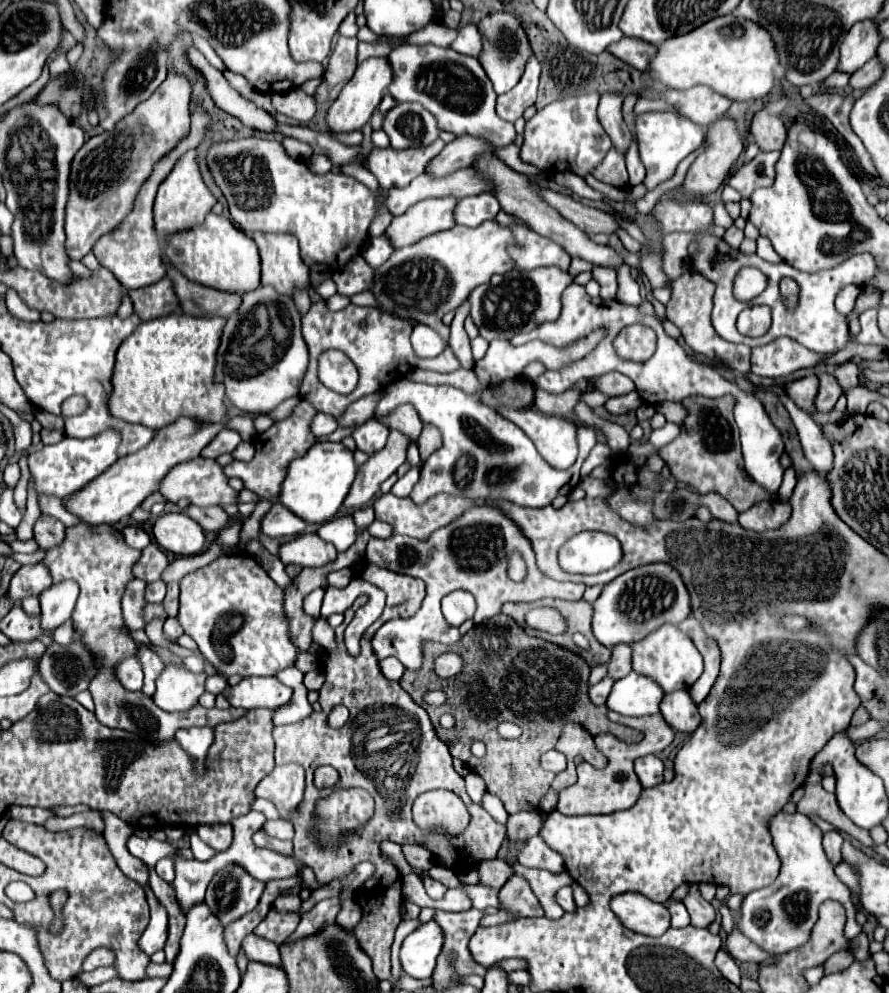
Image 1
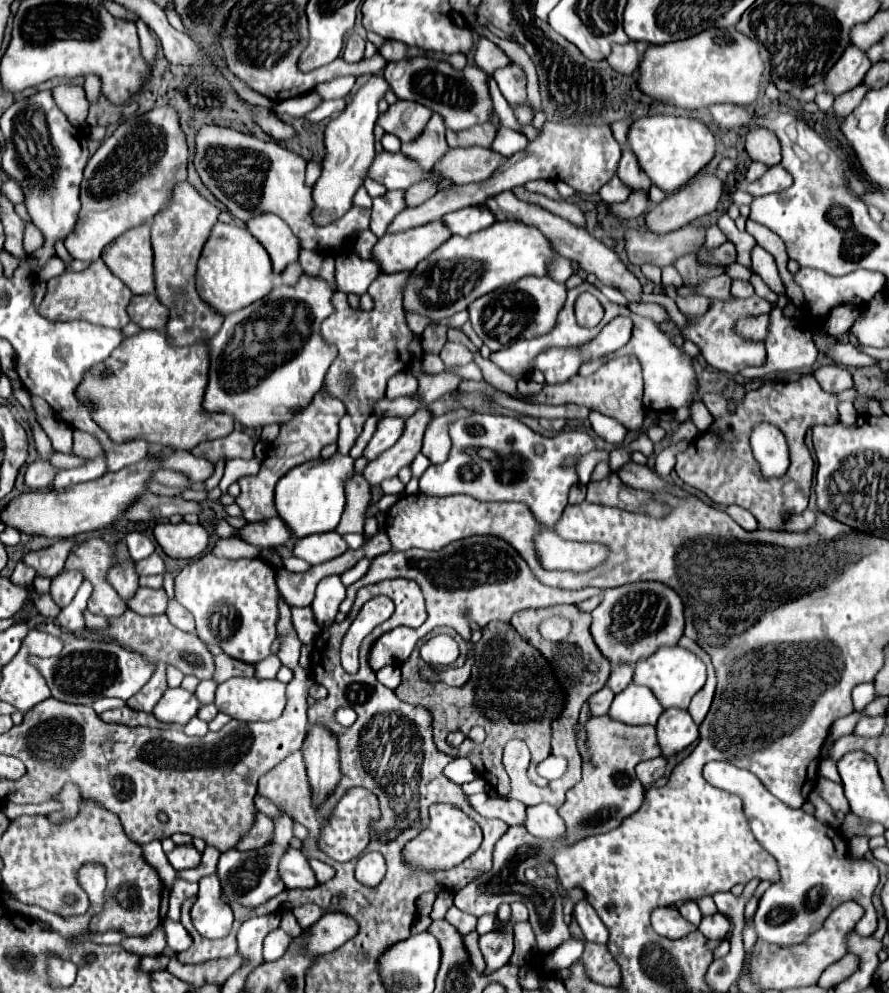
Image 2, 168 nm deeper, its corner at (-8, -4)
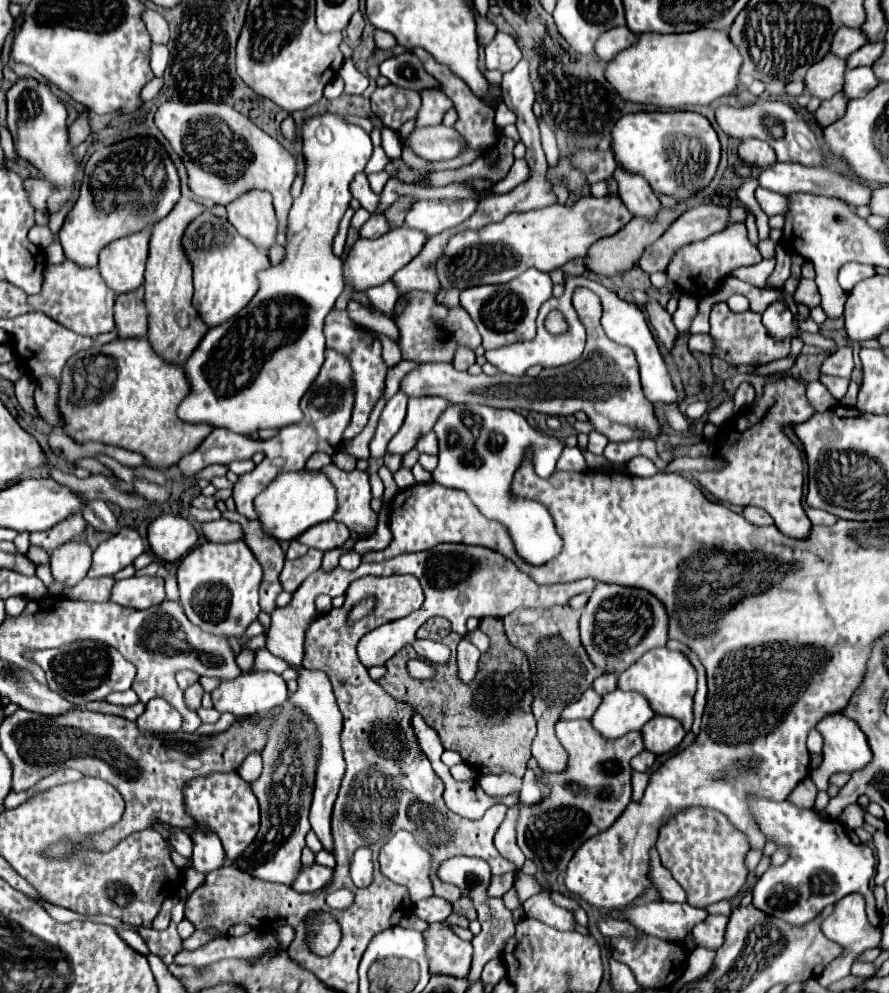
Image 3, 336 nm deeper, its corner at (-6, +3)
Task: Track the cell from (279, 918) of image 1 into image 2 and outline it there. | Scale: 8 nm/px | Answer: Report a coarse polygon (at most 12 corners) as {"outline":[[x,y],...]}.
{"outline":[[283,929],[265,937],[265,961],[281,959],[291,937]]}

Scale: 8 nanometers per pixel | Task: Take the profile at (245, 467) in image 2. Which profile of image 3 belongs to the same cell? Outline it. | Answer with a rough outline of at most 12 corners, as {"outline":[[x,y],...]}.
{"outline":[[253,460],[229,462],[231,472],[241,475],[255,468]]}

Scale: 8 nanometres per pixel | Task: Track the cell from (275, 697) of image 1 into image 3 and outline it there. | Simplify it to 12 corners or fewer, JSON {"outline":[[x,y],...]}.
{"outline":[[243,672],[213,692],[235,716],[269,712],[289,698],[273,672]]}

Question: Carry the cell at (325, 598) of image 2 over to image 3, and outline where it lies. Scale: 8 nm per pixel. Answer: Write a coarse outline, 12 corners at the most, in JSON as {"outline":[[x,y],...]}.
{"outline":[[345,548],[331,550],[323,556],[323,570],[331,572],[337,566]]}

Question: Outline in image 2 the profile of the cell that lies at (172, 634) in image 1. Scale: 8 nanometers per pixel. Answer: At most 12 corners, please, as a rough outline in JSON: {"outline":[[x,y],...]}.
{"outline":[[169,599],[165,615],[175,627],[193,633],[193,615],[175,599]]}

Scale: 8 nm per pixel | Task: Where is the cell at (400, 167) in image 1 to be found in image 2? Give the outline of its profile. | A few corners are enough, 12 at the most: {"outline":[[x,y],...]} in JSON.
{"outline":[[433,113],[425,131],[401,153],[431,171],[449,145],[445,121]]}

